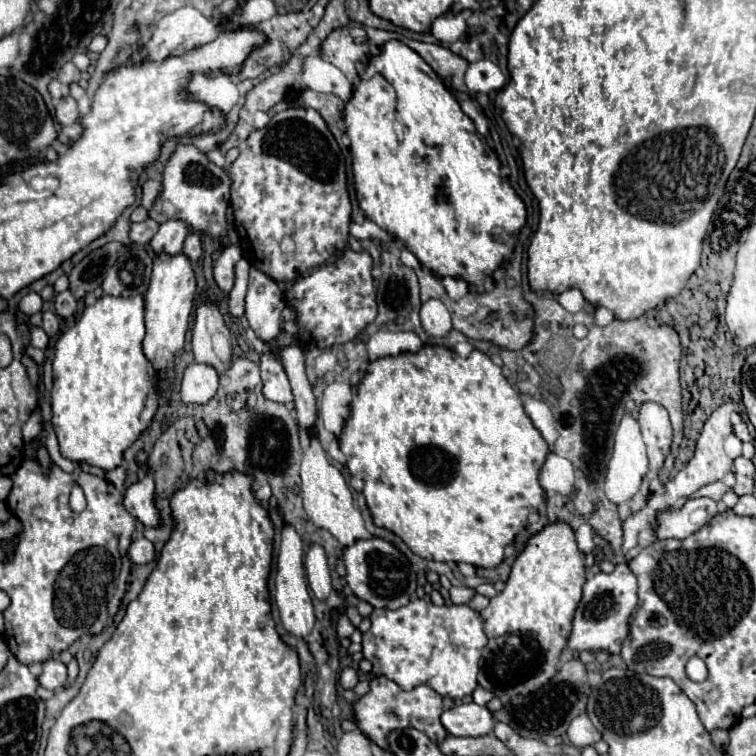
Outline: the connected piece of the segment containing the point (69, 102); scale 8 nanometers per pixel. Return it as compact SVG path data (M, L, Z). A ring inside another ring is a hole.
M67 95L57 103L57 113L55 113L57 121L65 127L65 125L73 125L79 119L79 109L77 109L77 101Z

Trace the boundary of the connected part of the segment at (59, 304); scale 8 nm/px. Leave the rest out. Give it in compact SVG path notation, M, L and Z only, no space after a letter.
M61 291L55 295L55 309L57 309L57 315L59 317L71 317L75 311L77 311L77 301L75 297L71 295L71 291Z

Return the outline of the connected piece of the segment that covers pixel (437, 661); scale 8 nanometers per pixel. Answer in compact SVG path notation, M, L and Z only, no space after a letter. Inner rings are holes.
M413 599L407 607L391 609L375 609L371 613L371 629L363 633L363 655L373 663L375 675L385 675L399 683L405 691L415 685L429 685L443 697L463 699L473 693L477 687L477 671L481 649L487 645L487 635L483 631L483 621L477 611L469 605L443 605L437 607L433 603L425 603L423 599Z

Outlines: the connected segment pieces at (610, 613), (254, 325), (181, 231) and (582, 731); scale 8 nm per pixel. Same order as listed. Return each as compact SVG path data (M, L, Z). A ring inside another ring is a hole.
M627 563L617 565L611 573L597 573L583 585L583 597L573 617L573 629L567 637L567 649L577 655L583 651L609 651L617 641L629 635L629 617L637 605L637 579Z
M251 269L245 297L245 317L257 337L263 341L273 341L277 337L283 307L285 301L277 283L263 271Z
M171 219L159 225L159 231L155 233L155 237L151 239L151 247L155 249L155 253L181 253L183 249L183 241L189 233L189 227L185 221L181 219Z
M585 713L577 715L577 717L571 721L571 725L569 725L569 729L567 729L567 737L569 737L569 741L571 741L575 747L581 747L581 749L587 747L587 745L595 745L597 741L601 741L599 731L593 727L593 723L587 719Z

